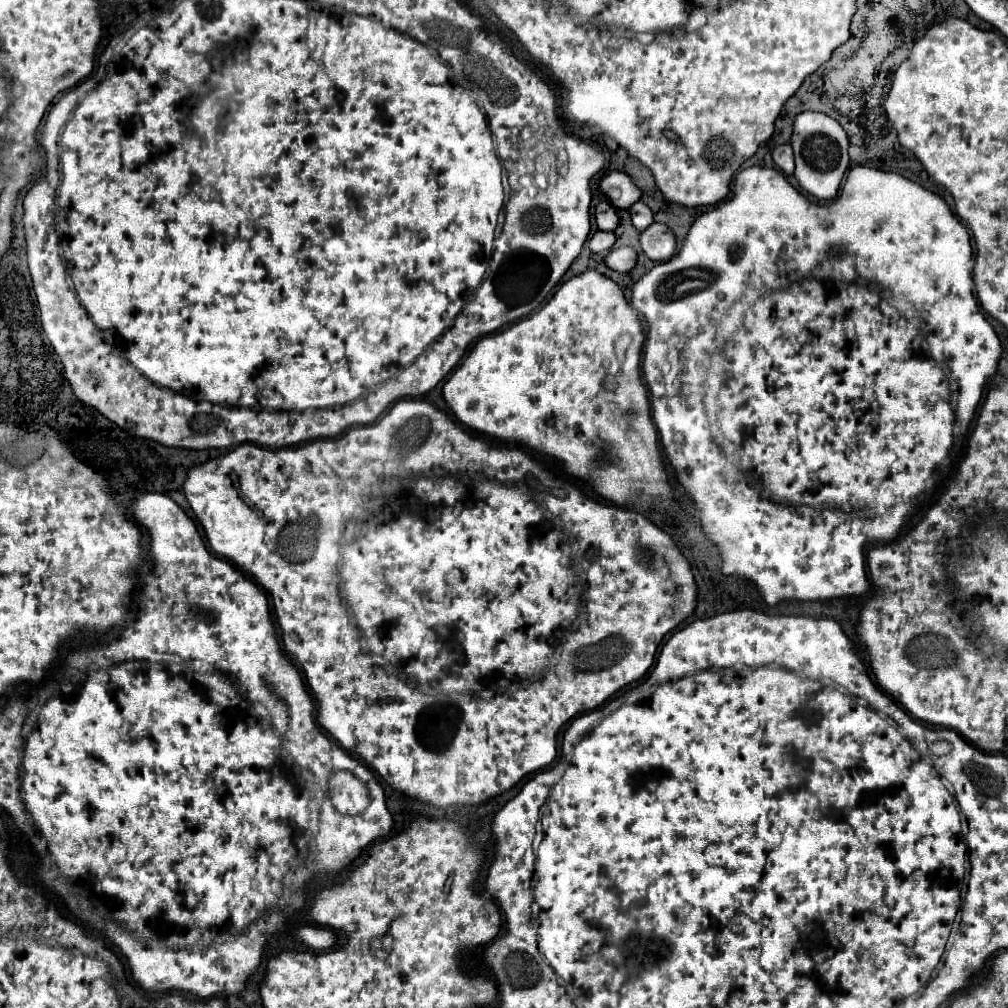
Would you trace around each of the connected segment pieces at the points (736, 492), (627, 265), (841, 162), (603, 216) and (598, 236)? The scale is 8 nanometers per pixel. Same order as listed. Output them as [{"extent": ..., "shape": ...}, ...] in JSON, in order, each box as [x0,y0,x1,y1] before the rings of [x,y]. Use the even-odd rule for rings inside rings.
[{"extent":[630,166,1002,606],"shape":[[[750,166],[750,168],[744,168],[736,176],[732,198],[722,200],[718,206],[704,212],[690,226],[690,232],[688,232],[680,252],[674,254],[670,260],[656,264],[650,272],[646,272],[634,284],[630,304],[648,322],[647,339],[643,347],[642,374],[650,393],[654,426],[660,434],[660,442],[664,446],[668,460],[676,470],[678,484],[684,488],[686,496],[696,506],[700,528],[702,528],[704,536],[720,552],[722,574],[732,574],[732,576],[750,580],[756,586],[756,590],[760,592],[760,596],[766,600],[766,604],[770,604],[770,606],[776,606],[778,602],[786,602],[786,600],[832,600],[832,598],[864,596],[870,592],[872,586],[870,586],[870,582],[866,578],[866,570],[864,570],[864,564],[866,564],[864,550],[878,542],[896,540],[907,520],[916,513],[918,504],[921,504],[918,502],[937,489],[939,482],[934,476],[936,467],[943,460],[947,463],[946,467],[951,466],[949,459],[951,459],[954,448],[954,420],[958,418],[958,428],[966,436],[968,426],[978,408],[978,402],[982,398],[982,392],[988,386],[988,382],[994,378],[994,374],[998,370],[998,362],[1002,358],[1002,346],[1000,346],[998,334],[988,324],[985,314],[982,314],[982,310],[974,298],[972,268],[974,268],[974,262],[972,262],[970,234],[962,226],[962,222],[952,214],[948,204],[938,194],[922,188],[920,184],[916,184],[900,174],[884,172],[884,170],[868,168],[868,166],[856,166],[848,172],[842,194],[828,206],[816,206],[816,204],[808,202],[808,198],[804,198],[784,178],[784,174],[780,170]],[[788,277],[789,279],[812,277],[817,280],[814,282],[798,280],[798,282],[788,284]],[[818,281],[822,284],[832,282],[830,283],[830,296]],[[883,288],[890,288],[890,292],[894,295],[906,292],[906,299],[910,300],[915,308],[918,308],[916,296],[909,296],[909,294],[914,294],[918,290],[922,290],[924,294],[930,294],[932,304],[922,304],[919,315],[922,315],[926,326],[932,330],[935,328],[935,331],[930,332],[921,322],[920,316],[921,329],[920,326],[912,326],[910,320],[906,320],[904,314],[888,302],[886,294],[882,292]],[[943,334],[945,364],[948,364],[948,367],[946,365],[947,374],[944,372],[944,368],[938,366],[932,356],[926,352],[928,344],[924,344],[924,336],[930,335],[939,339],[943,349]]]},{"extent":[604,246,636,272],"shape":[[[622,246],[622,248],[614,248],[610,250],[610,254],[604,258],[604,264],[610,270],[616,272],[630,272],[636,264],[636,252],[630,246]]]},{"extent":[792,112,848,200],"shape":[[[802,112],[794,120],[792,150],[796,156],[796,180],[800,188],[814,198],[832,200],[838,194],[842,176],[848,168],[848,136],[842,126],[822,112]]]},{"extent":[594,202,618,230],"shape":[[[600,202],[594,210],[594,218],[600,230],[614,230],[618,226],[618,214],[616,208],[608,202]]]},{"extent":[590,232,614,252],"shape":[[[596,232],[590,238],[590,250],[592,252],[606,252],[614,246],[614,232]]]}]

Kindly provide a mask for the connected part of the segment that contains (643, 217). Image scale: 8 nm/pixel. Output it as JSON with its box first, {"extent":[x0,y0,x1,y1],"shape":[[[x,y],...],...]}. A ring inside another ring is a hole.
{"extent":[630,202,654,230],"shape":[[[634,202],[632,206],[630,206],[630,218],[632,218],[632,224],[634,224],[634,228],[636,230],[646,230],[652,222],[654,222],[654,218],[652,218],[652,210],[644,204],[644,202]]]}

